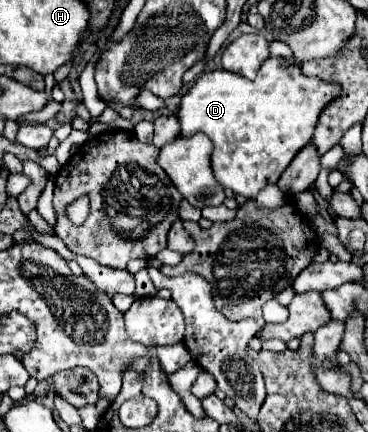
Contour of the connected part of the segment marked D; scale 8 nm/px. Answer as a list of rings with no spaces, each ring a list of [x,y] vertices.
[[[270,58],[266,64],[260,66],[258,76],[254,82],[234,76],[226,70],[214,70],[204,76],[200,76],[192,88],[182,96],[182,102],[178,106],[178,120],[182,124],[182,136],[194,136],[196,132],[206,134],[214,142],[212,152],[212,170],[216,180],[230,188],[234,194],[254,198],[258,190],[262,190],[268,184],[276,184],[286,166],[292,162],[292,158],[312,142],[314,128],[318,124],[318,118],[322,110],[340,96],[342,88],[336,82],[324,82],[314,76],[304,76],[298,62]]]

